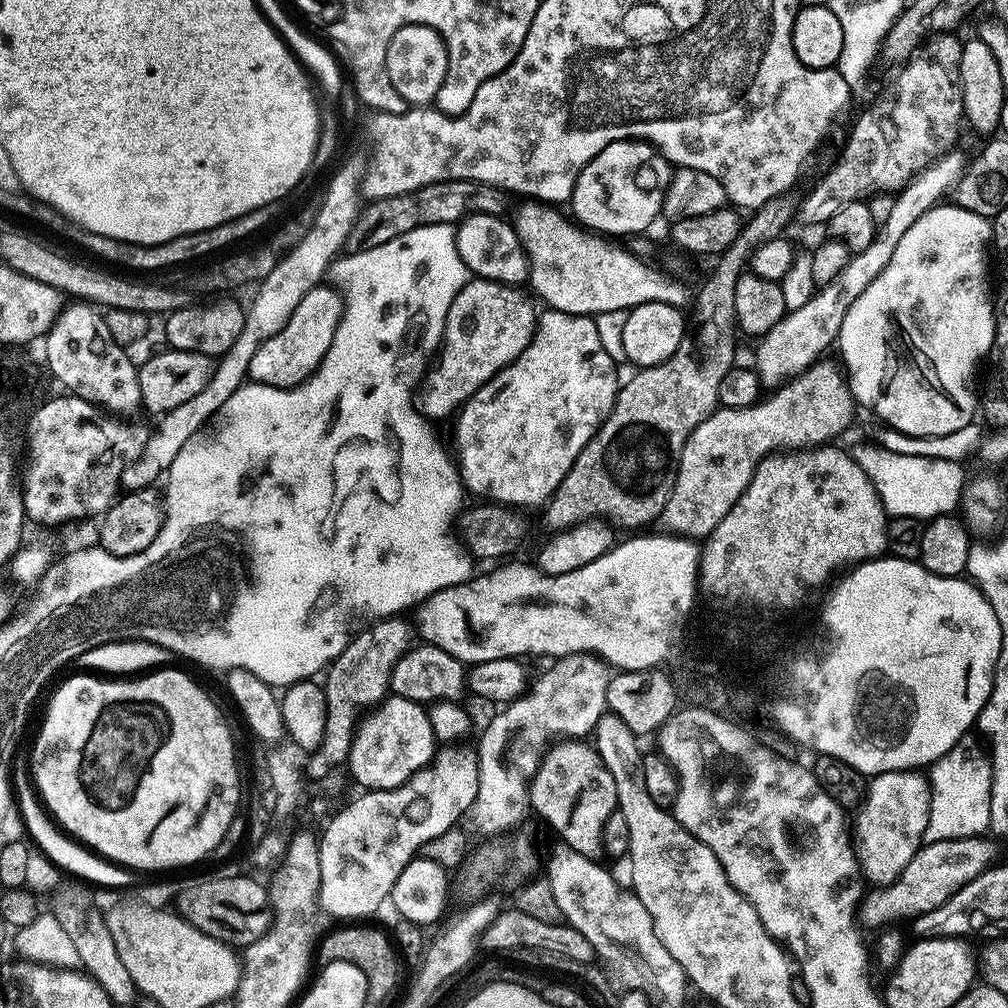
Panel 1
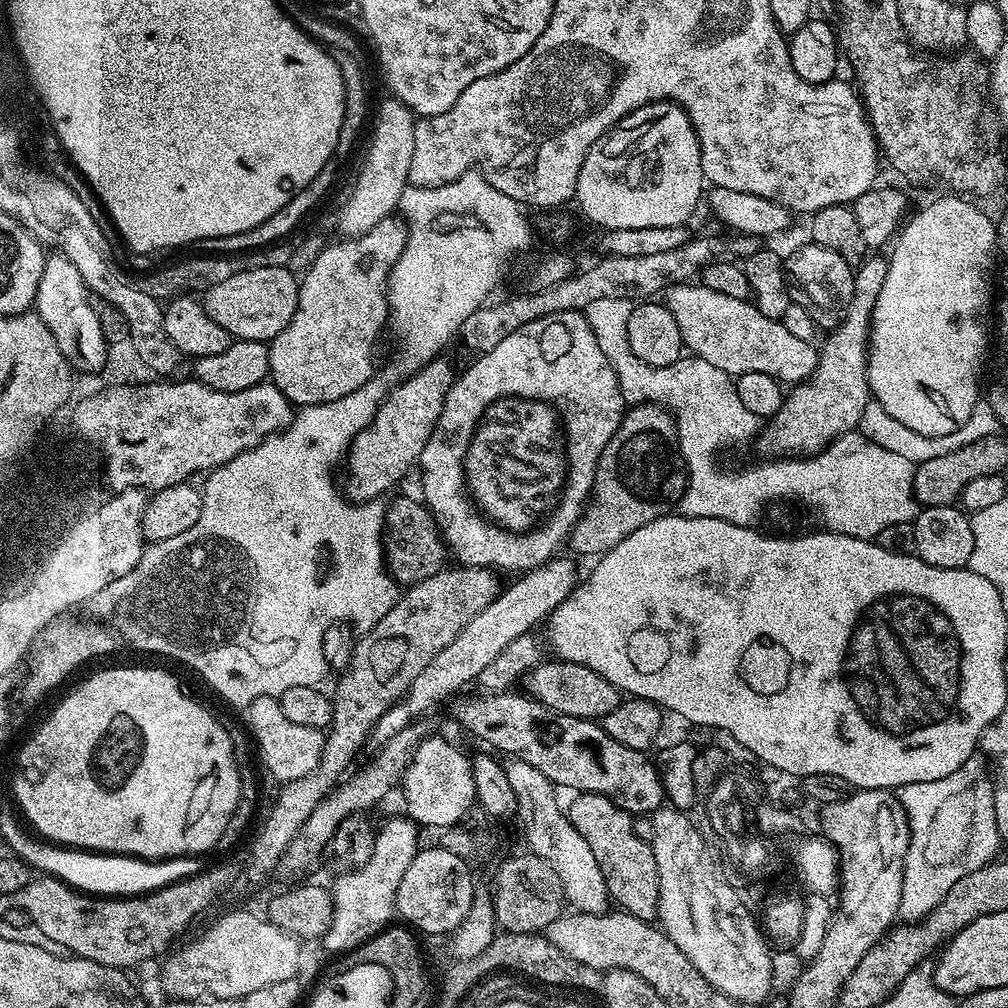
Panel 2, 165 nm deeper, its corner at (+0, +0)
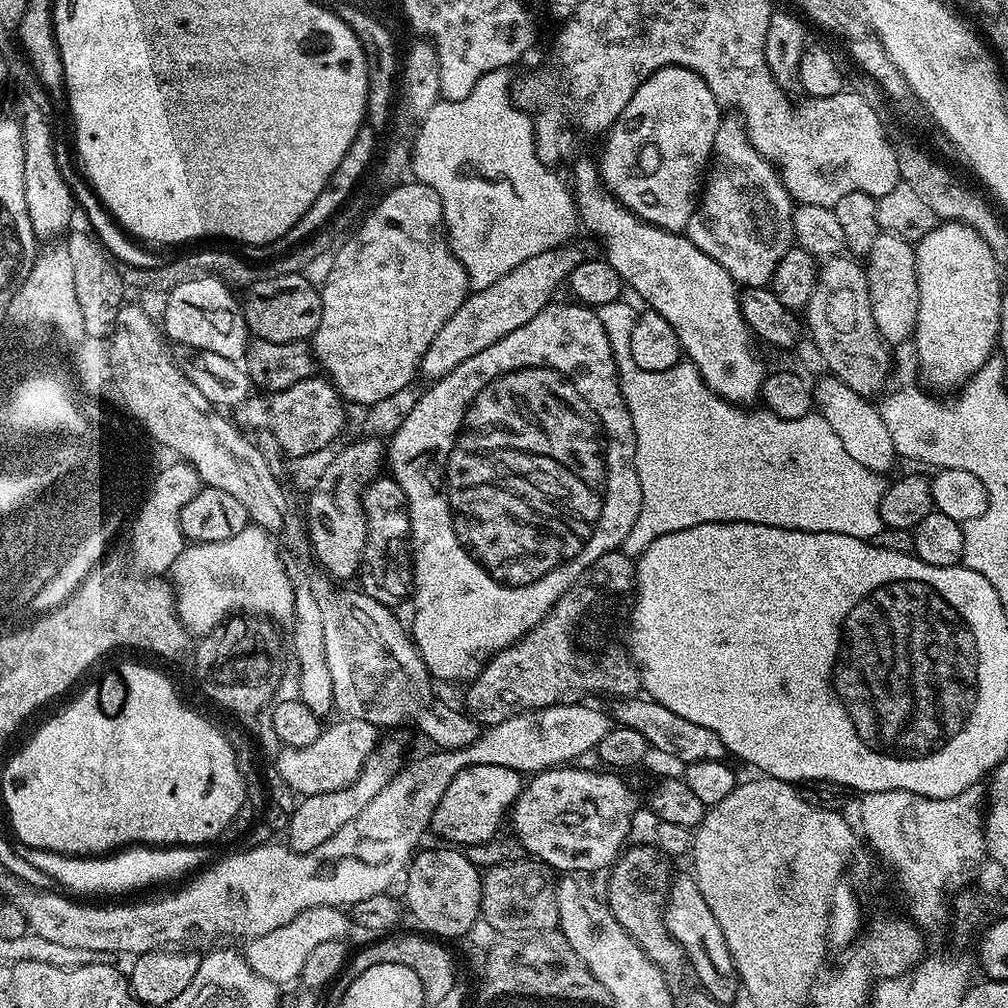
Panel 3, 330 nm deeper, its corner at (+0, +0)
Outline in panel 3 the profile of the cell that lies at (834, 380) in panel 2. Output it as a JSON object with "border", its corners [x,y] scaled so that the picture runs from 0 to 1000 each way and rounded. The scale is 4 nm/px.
{"border":[[[873,230],[871,236],[867,236],[867,244],[863,244],[863,252],[859,255],[856,268],[874,338],[882,343],[900,342],[908,330],[913,307],[908,245],[902,239],[891,236],[891,232]]]}

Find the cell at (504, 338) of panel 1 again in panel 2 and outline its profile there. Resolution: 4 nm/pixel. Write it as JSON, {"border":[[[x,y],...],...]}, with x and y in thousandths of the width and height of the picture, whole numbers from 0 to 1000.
{"border":[[[434,355],[432,357],[428,357],[427,360],[421,362],[420,365],[416,365],[415,368],[408,370],[404,374],[405,377],[402,381],[397,381],[393,386],[386,388],[384,392],[382,392],[381,396],[377,399],[377,406],[373,408],[371,411],[371,415],[367,420],[365,420],[364,424],[360,425],[360,427],[355,430],[351,438],[349,439],[348,444],[345,446],[345,451],[343,453],[343,464],[345,460],[345,484],[343,480],[343,488],[346,493],[350,497],[353,498],[373,498],[378,495],[377,491],[380,488],[385,488],[389,483],[392,482],[393,479],[396,478],[397,475],[400,474],[401,471],[404,470],[405,467],[412,465],[414,463],[415,457],[417,455],[417,451],[419,450],[419,446],[423,442],[423,438],[426,435],[431,431],[431,427],[433,426],[433,420],[435,419],[435,415],[438,411],[438,403],[440,402],[440,396],[442,395],[442,391],[448,386],[448,379],[450,376],[450,368],[448,369],[448,365],[446,362],[440,358],[440,355]]]}

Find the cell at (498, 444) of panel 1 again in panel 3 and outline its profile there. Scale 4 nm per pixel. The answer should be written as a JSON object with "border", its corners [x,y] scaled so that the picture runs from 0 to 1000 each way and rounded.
{"border":[[[566,300],[567,302],[552,301],[545,301],[544,305],[539,306],[534,312],[530,312],[530,315],[526,315],[526,319],[522,319],[522,323],[514,323],[514,327],[510,327],[510,331],[502,331],[502,335],[490,339],[490,343],[482,343],[482,347],[478,347],[478,351],[470,351],[470,355],[455,361],[445,373],[440,373],[437,377],[432,378],[426,384],[429,386],[426,389],[422,388],[418,392],[416,399],[411,403],[411,407],[407,408],[407,413],[399,419],[399,423],[395,424],[395,427],[388,432],[387,439],[389,441],[386,439],[383,444],[384,463],[385,460],[389,463],[387,465],[389,475],[397,479],[399,486],[403,490],[405,509],[409,519],[407,551],[409,554],[411,595],[413,591],[413,608],[409,611],[409,619],[407,618],[407,630],[413,644],[417,646],[417,652],[421,654],[426,667],[429,668],[434,676],[460,675],[459,677],[466,677],[475,669],[476,664],[480,662],[485,653],[491,651],[493,647],[499,646],[500,643],[507,642],[508,639],[519,633],[526,625],[530,625],[530,621],[534,621],[534,617],[538,617],[538,613],[544,611],[544,607],[552,600],[554,593],[558,593],[558,589],[562,589],[562,585],[565,585],[567,578],[586,560],[593,558],[593,554],[597,554],[597,550],[612,547],[618,541],[620,534],[625,530],[625,525],[629,522],[629,517],[633,515],[633,506],[637,506],[637,482],[631,469],[631,432],[629,431],[627,416],[625,415],[625,407],[615,390],[615,375],[611,371],[609,351],[605,347],[605,335],[601,335],[601,327],[597,327],[597,319],[591,314],[591,311],[586,305],[574,300]]]}

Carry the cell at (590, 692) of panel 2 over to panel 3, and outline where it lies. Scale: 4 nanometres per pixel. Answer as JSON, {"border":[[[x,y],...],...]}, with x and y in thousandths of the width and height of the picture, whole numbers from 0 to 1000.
{"border":[[[615,692],[605,702],[605,710],[612,719],[633,724],[641,732],[644,743],[656,746],[659,750],[668,750],[675,760],[682,760],[688,756],[704,756],[705,754],[718,754],[720,743],[716,732],[708,728],[708,724],[700,724],[700,720],[692,720],[692,716],[684,716],[677,712],[677,708],[669,708],[661,700],[646,692]]]}

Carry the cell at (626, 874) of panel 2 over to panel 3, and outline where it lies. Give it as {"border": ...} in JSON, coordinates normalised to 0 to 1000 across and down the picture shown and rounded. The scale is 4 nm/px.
{"border":[[[683,867],[674,869],[665,877],[663,893],[659,896],[659,914],[667,930],[678,938],[689,975],[691,972],[694,975],[691,977],[712,995],[723,998],[729,994],[730,987],[735,987],[736,977],[724,938],[720,938],[720,927],[716,927],[708,903],[700,899],[700,891],[696,891],[696,883],[692,883],[689,872]]]}

